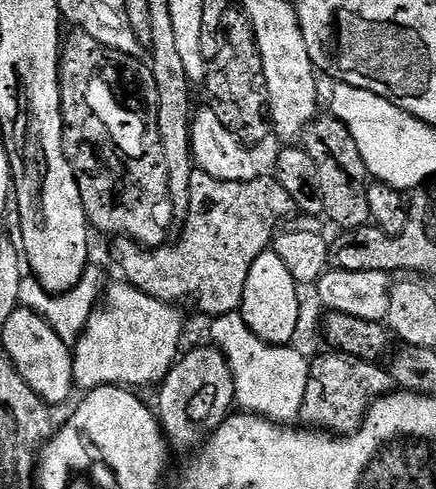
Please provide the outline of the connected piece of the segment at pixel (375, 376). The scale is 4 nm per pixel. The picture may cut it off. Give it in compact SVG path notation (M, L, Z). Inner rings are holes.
M323 352L310 363L310 367L309 384L305 384L305 400L299 409L299 418L307 421L304 423L308 427L320 432L330 432L336 436L354 435L363 425L367 411L374 402L393 390L390 369L357 356Z

